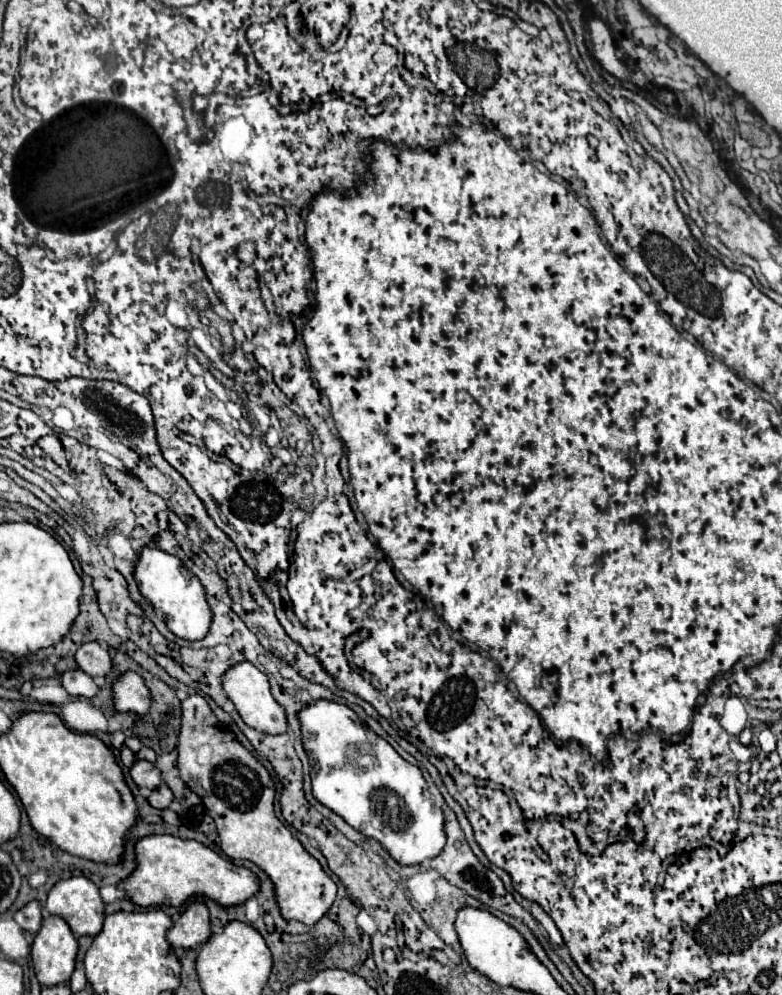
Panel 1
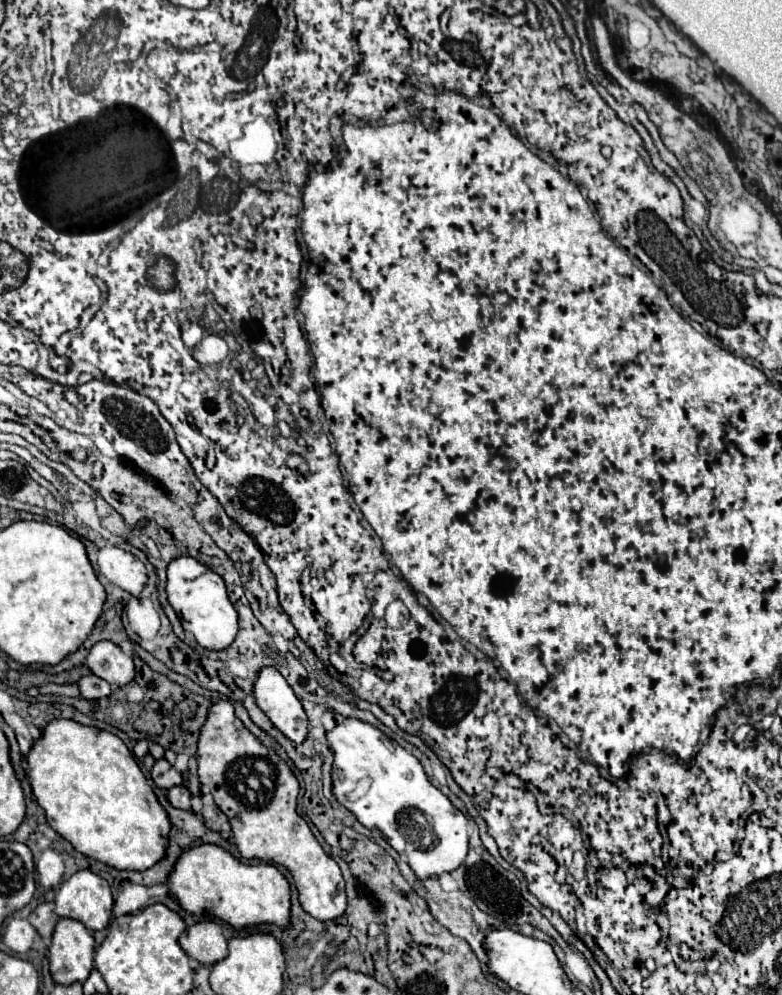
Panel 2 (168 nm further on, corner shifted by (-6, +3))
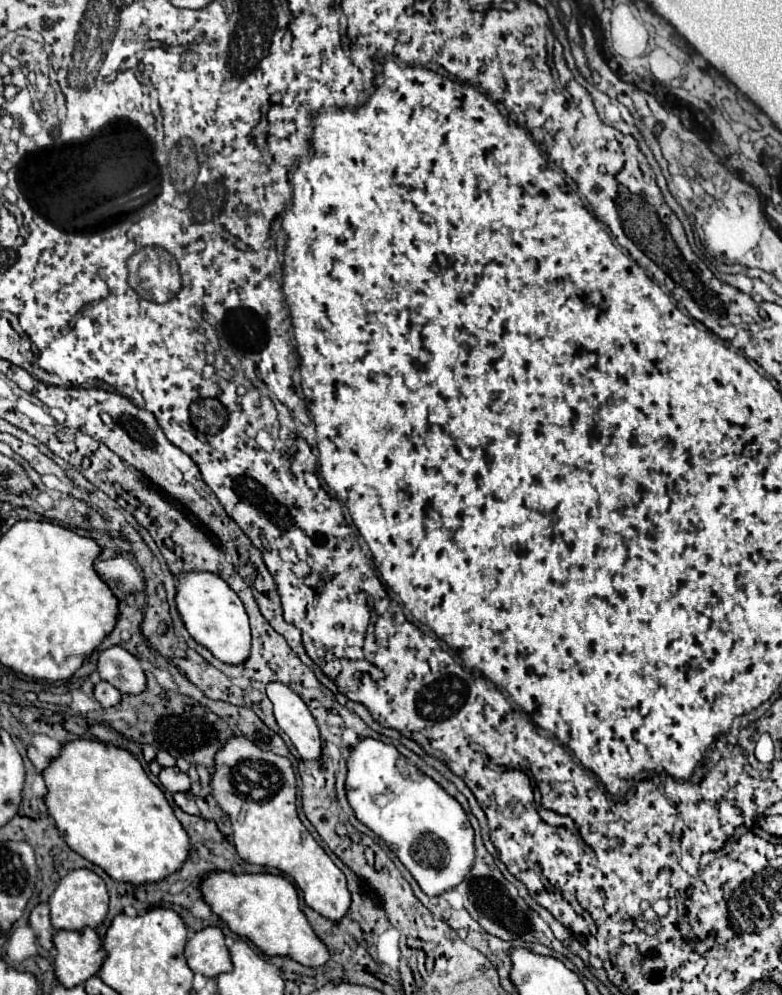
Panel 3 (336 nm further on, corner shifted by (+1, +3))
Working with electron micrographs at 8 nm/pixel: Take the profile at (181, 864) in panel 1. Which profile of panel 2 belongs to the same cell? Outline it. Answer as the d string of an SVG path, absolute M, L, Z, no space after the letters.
M217 844L185 848L167 876L169 896L191 914L213 914L241 930L255 924L289 926L289 882L273 864L243 864Z

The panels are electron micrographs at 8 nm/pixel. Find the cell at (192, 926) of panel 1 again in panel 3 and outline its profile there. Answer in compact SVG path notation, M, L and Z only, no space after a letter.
M204 928L196 932L186 944L186 960L192 972L200 972L206 978L216 978L232 970L230 952L220 928Z

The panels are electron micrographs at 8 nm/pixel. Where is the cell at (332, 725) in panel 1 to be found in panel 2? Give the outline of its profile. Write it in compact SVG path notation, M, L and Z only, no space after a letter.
M337 718L335 726L325 732L325 738L329 750L333 752L333 770L331 770L333 796L337 798L339 804L351 810L365 828L379 830L385 836L387 844L407 860L417 878L425 880L429 876L439 876L443 872L451 872L457 866L461 866L469 842L467 818L463 816L461 810L457 810L449 802L449 798L441 790L437 790L429 782L421 762L413 754L409 754L405 748L401 748L397 742L393 742L373 724L361 722L357 718Z

